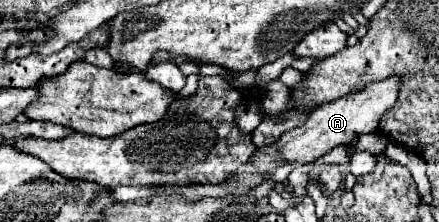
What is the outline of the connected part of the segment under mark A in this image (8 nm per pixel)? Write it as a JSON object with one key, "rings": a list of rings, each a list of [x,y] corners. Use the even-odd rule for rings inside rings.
{"rings":[[[392,75],[390,79],[378,81],[378,83],[370,83],[370,87],[364,87],[360,91],[354,91],[350,95],[344,95],[340,99],[334,99],[326,105],[320,105],[312,111],[312,115],[308,117],[308,121],[300,127],[294,127],[290,131],[286,131],[276,143],[260,147],[252,159],[246,163],[246,167],[238,169],[230,179],[226,179],[220,185],[202,185],[196,189],[186,189],[182,193],[184,199],[202,199],[202,197],[224,197],[228,193],[232,195],[242,195],[248,193],[252,187],[256,187],[258,183],[262,183],[264,179],[272,179],[276,183],[284,183],[286,177],[290,175],[290,171],[296,167],[296,163],[310,163],[318,157],[322,157],[324,153],[328,153],[330,149],[334,149],[336,145],[350,145],[352,139],[356,135],[362,133],[376,133],[378,129],[378,121],[380,117],[394,107],[396,99],[398,99],[398,89],[402,85],[402,77],[400,75]]]}

